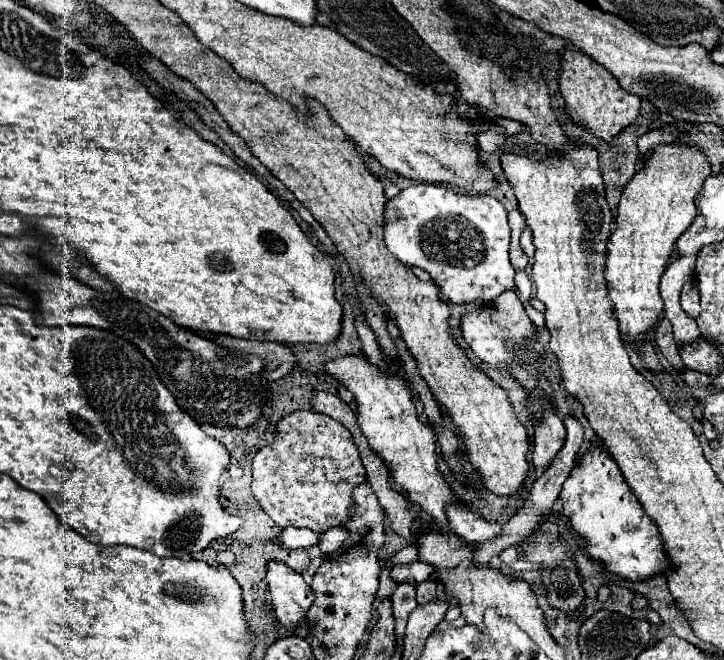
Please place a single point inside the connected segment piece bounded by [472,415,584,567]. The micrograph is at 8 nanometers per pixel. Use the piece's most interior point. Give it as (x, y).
(544, 491)

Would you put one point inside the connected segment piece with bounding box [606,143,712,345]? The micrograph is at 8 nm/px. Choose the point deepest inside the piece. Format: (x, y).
(657, 206)

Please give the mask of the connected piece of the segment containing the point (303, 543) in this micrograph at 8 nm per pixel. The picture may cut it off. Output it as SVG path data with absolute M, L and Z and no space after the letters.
M286 527L282 533L282 537L278 539L280 543L284 543L286 547L312 547L312 545L318 545L320 543L320 535L314 533L314 531L308 531L308 529L296 529L296 527Z

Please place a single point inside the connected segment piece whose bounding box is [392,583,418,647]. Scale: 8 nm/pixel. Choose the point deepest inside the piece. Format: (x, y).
(404, 598)

